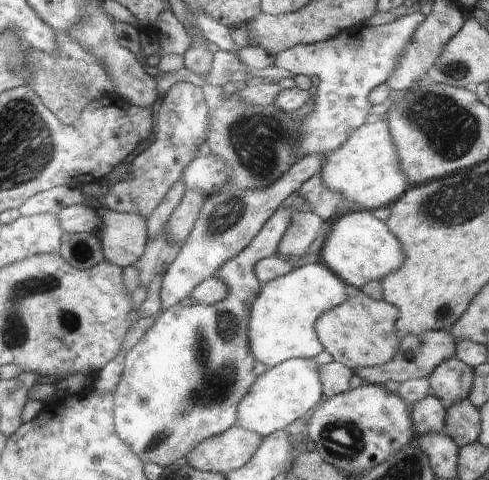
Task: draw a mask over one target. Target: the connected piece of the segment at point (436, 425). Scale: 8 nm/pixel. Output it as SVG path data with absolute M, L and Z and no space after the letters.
M432 395L417 401L417 405L410 411L415 434L419 437L427 433L439 433L445 427L447 407Z

